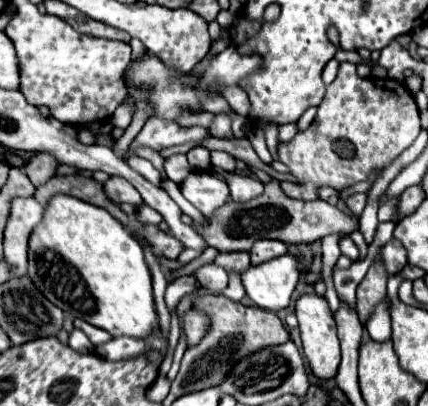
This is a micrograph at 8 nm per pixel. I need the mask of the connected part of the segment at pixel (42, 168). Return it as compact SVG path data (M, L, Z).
M40 151L40 153L34 153L30 159L24 161L24 173L30 177L30 181L40 187L44 185L50 177L56 175L58 167L62 163L52 155L52 153L46 153L46 151Z

